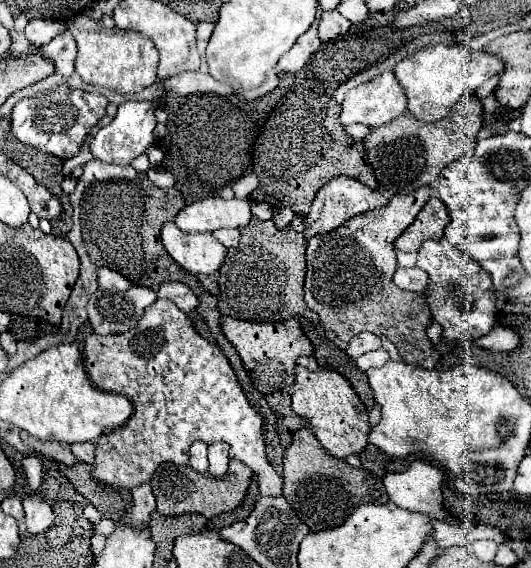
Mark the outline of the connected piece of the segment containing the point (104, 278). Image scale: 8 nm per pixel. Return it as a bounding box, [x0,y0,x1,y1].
[99,268,131,290]

